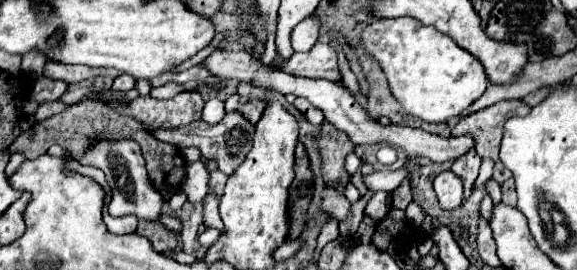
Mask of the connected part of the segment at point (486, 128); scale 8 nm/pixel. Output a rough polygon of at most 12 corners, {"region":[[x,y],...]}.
{"region":[[520,99],[500,101],[460,119],[452,135],[474,135],[480,157],[494,161],[492,179],[512,173],[498,151],[504,123],[530,111]]}

